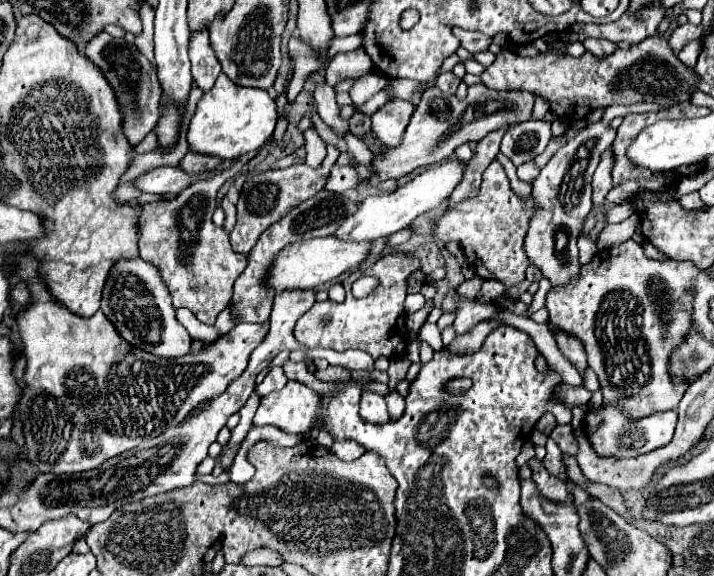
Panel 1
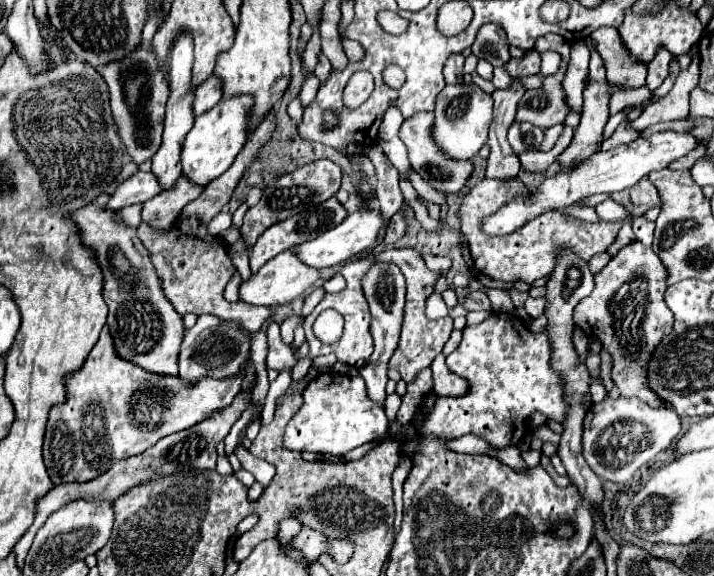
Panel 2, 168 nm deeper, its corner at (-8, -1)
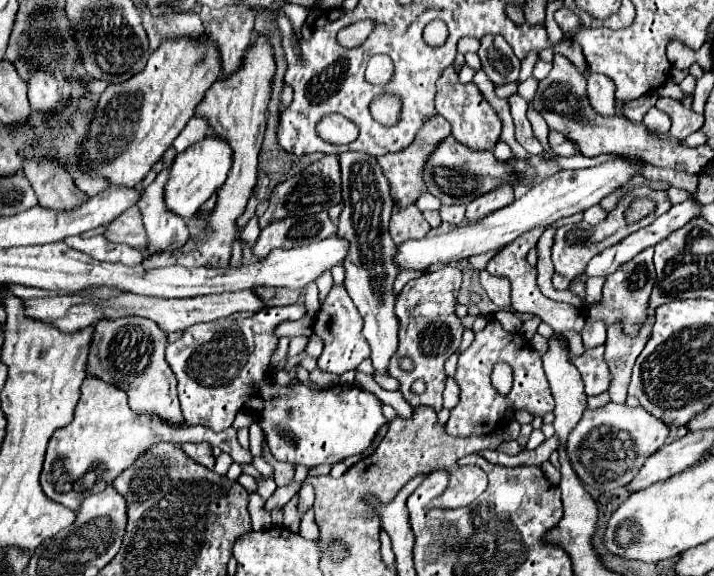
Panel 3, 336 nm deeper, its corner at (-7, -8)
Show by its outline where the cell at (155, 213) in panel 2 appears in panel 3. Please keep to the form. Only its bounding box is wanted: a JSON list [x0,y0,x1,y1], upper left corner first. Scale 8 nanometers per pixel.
[104,206,146,250]

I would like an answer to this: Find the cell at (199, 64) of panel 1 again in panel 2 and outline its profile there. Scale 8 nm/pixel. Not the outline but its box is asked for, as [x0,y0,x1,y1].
[195,73,221,115]

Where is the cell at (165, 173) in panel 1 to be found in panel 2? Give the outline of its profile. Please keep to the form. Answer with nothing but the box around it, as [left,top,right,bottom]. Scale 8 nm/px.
[107,171,161,209]

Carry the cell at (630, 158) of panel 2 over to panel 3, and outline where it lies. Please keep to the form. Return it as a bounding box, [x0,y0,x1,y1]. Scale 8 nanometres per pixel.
[392,160,640,270]

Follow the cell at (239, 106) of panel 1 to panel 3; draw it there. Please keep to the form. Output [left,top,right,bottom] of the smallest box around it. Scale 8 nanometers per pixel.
[164,136,232,218]

